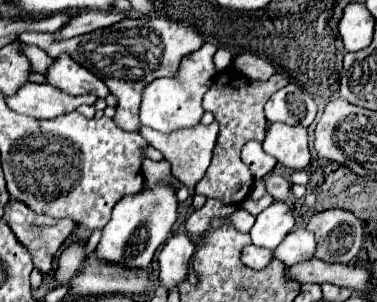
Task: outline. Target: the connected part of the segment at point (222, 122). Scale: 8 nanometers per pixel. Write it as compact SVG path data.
M225 69L217 75L211 91L205 93L203 107L205 111L211 111L215 115L215 121L219 121L219 139L213 149L211 165L203 175L203 179L195 185L195 193L219 199L229 205L239 205L239 201L243 201L251 193L253 177L245 167L245 163L239 159L239 153L247 141L251 139L261 141L265 137L267 119L263 113L263 105L275 91L279 91L285 85L287 79L283 73L275 73L269 81L249 81L235 69Z

